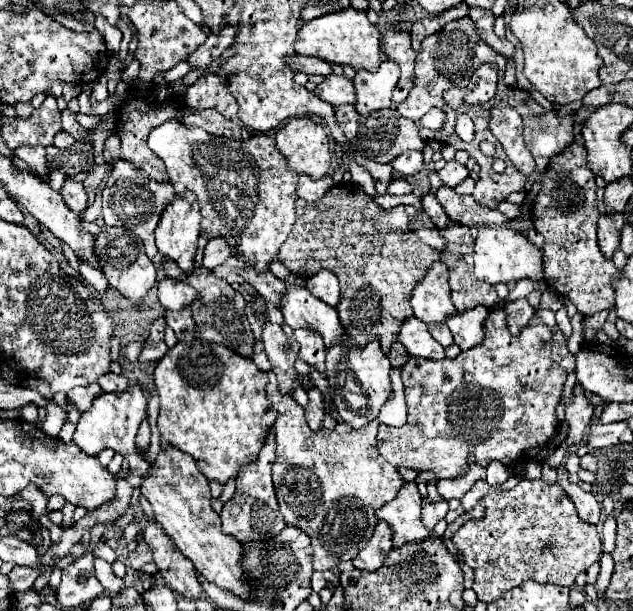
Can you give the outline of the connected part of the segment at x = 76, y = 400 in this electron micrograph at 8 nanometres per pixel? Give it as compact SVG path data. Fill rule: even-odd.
M88 384L84 388L74 388L68 392L68 400L80 410L80 414L86 412L86 408L92 406L92 402L96 400L96 396L102 394L102 388L98 384Z

